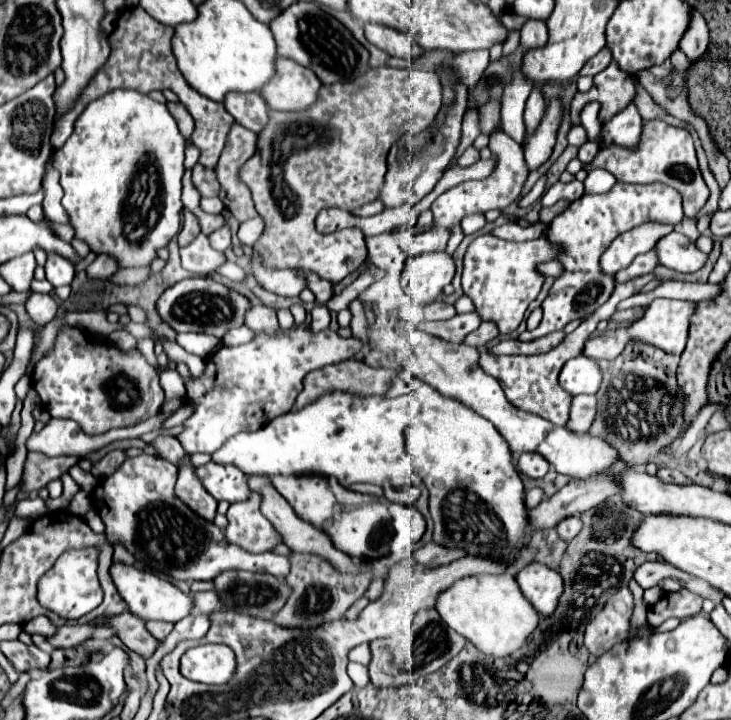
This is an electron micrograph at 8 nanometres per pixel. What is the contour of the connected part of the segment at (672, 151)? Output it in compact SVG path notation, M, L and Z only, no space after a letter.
M658 119L642 121L640 141L634 149L620 147L620 145L608 145L604 149L598 149L596 157L590 163L586 163L584 169L592 171L596 167L608 169L618 181L624 181L624 183L648 183L648 179L654 179L654 181L674 187L682 195L682 205L684 205L686 217L694 217L710 195L708 187L700 175L700 169L698 169L696 151L694 151L690 133L686 129L672 127Z

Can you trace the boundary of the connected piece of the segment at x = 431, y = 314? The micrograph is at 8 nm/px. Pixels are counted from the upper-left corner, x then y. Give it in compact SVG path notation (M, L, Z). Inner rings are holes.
M436 301L430 303L428 307L424 307L424 317L426 321L442 321L442 319L452 319L456 315L454 305L448 305L444 301Z

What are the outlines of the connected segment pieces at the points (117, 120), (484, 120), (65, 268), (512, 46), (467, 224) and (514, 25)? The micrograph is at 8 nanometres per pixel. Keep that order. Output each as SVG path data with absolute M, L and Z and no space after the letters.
M114 89L114 91L108 91L102 97L94 99L84 109L84 113L76 119L74 133L70 135L70 139L60 149L56 149L54 155L52 155L52 167L60 173L60 185L64 189L62 205L66 209L66 213L70 215L70 225L76 229L76 237L84 239L90 245L90 249L96 251L96 253L116 255L116 259L120 259L122 267L150 265L152 259L156 257L156 249L166 247L168 241L180 229L180 211L182 211L180 193L182 193L182 175L184 175L184 145L186 145L186 139L180 135L176 119L170 115L168 107L162 105L162 103L152 101L148 95L144 95L144 93L136 91L136 89Z
M492 101L492 103L486 103L482 109L480 109L480 127L482 127L482 133L492 133L496 121L498 121L498 115L500 115L500 103Z
M48 255L48 261L46 261L46 279L54 287L70 285L74 275L76 275L76 271L74 271L72 263L68 263L66 259L60 259L58 255Z
M510 31L506 41L503 44L503 55L510 55L514 52L520 43L520 31Z
M470 215L470 217L462 219L462 231L464 231L464 235L478 233L480 229L484 229L484 225L486 225L484 215Z
M508 11L508 13L504 13L502 15L502 25L506 27L506 29L520 29L522 27L522 23L526 21L526 19L522 19L522 17L518 17L516 13L512 13L512 11Z

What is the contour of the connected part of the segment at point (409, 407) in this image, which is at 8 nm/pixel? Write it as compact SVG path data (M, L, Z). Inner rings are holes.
M332 391L298 411L280 415L260 431L234 435L212 455L214 463L240 467L248 475L320 475L334 477L342 487L372 483L380 487L418 487L422 481L414 471L404 441L404 427L420 411L414 395L360 397L350 391Z

